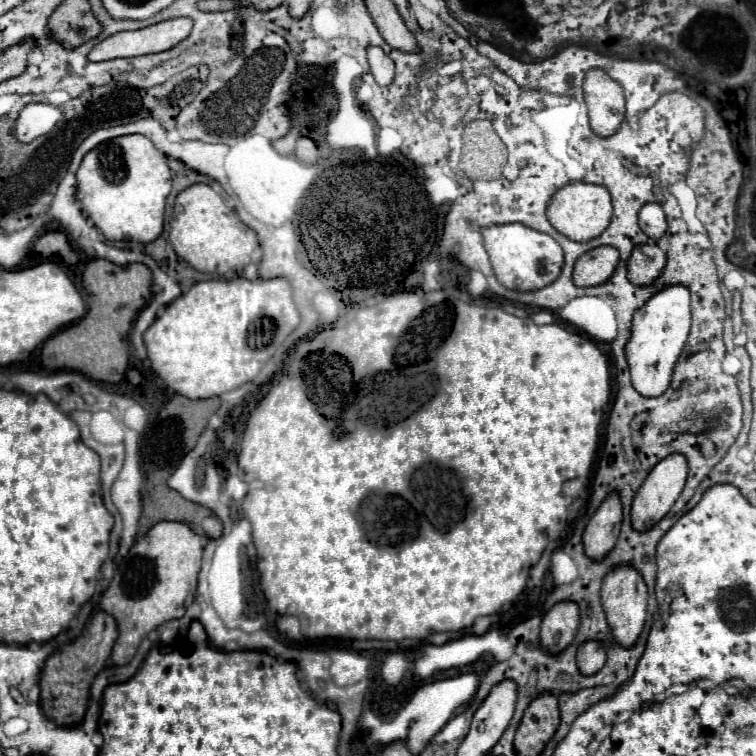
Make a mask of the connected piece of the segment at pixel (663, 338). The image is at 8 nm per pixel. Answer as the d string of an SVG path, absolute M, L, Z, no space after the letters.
M682 285L664 287L644 307L634 313L632 339L626 345L626 357L632 373L632 385L642 397L660 397L670 385L676 361L690 333L690 293Z

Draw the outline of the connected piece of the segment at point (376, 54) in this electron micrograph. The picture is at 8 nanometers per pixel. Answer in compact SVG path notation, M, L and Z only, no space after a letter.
M368 47L370 71L378 85L390 85L394 79L394 63L380 47Z

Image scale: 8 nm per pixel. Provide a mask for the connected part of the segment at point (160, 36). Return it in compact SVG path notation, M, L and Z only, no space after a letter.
M178 17L138 31L114 33L88 53L88 61L110 61L118 57L140 57L148 53L168 51L190 35L192 25L192 19Z

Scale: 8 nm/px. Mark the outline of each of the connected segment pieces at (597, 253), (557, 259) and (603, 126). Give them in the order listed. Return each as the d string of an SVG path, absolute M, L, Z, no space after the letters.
M608 245L584 253L574 265L574 285L592 287L606 283L612 277L618 261L620 261L618 251Z
M520 223L492 225L482 229L482 235L484 235L486 251L490 255L494 275L498 283L502 283L506 289L536 291L558 279L564 265L564 253L562 247L550 235L544 235Z
M592 69L584 79L584 99L588 105L590 127L598 137L610 137L624 121L626 101L622 87L602 69Z

